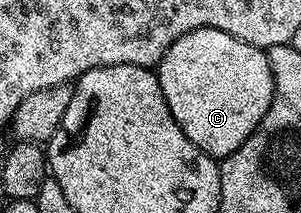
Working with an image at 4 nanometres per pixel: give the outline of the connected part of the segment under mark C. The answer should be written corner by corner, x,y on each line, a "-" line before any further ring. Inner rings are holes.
209,27
194,29
178,37
178,41
174,41
160,59
158,74
162,97
166,97
166,105
174,121
178,121
182,133
186,133
186,137
190,137
190,141
194,141
198,149
202,149
217,161
234,153
244,144
246,137
255,133
266,109
270,109
272,94
276,91
272,66
261,48
235,39
230,33

